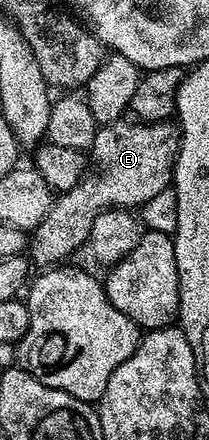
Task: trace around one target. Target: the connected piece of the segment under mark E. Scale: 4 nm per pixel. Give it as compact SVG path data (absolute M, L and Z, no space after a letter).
M121 119L99 126L90 150L90 157L96 160L96 170L85 175L69 193L59 194L53 200L51 211L31 234L31 264L52 267L71 258L68 256L79 245L83 246L87 242L90 227L94 227L94 219L101 211L132 211L145 205L158 192L169 189L176 166L176 155L179 152L180 134L177 126L168 121L149 123L139 119Z

